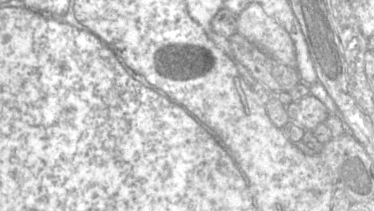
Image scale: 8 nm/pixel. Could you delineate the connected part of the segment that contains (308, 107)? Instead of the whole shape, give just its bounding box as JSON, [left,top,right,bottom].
[286,94,329,131]

